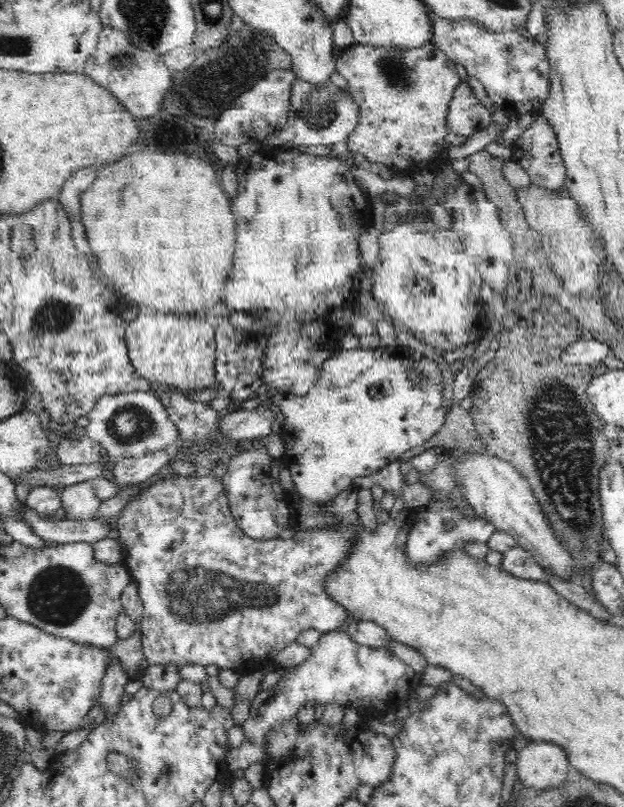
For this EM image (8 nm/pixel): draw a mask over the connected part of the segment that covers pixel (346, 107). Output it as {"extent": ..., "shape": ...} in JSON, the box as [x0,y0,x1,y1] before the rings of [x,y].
{"extent":[280,77,360,147],"shape":[[[296,77],[291,82],[290,93],[290,108],[280,132],[280,138],[284,142],[327,147],[338,142],[347,142],[360,113],[349,92],[338,91],[334,84],[310,84]]]}

